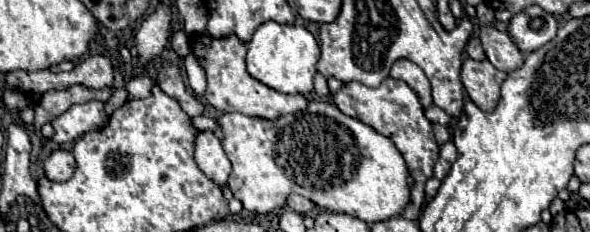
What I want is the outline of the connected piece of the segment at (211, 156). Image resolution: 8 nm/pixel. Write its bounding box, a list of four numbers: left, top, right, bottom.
[194,132,232,198]

